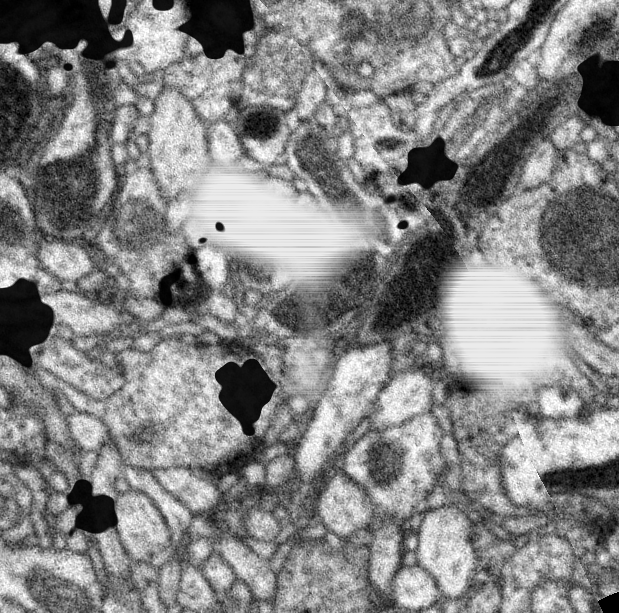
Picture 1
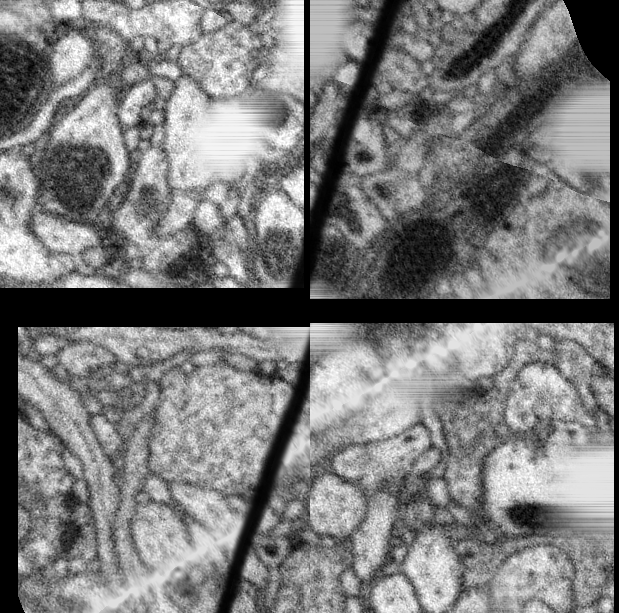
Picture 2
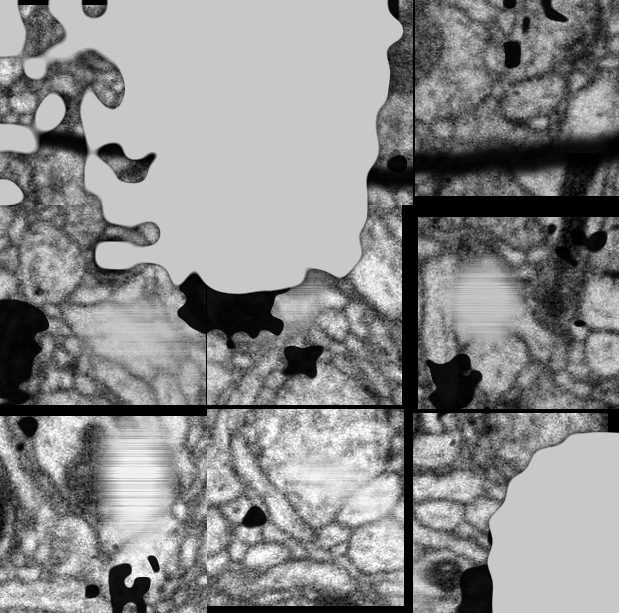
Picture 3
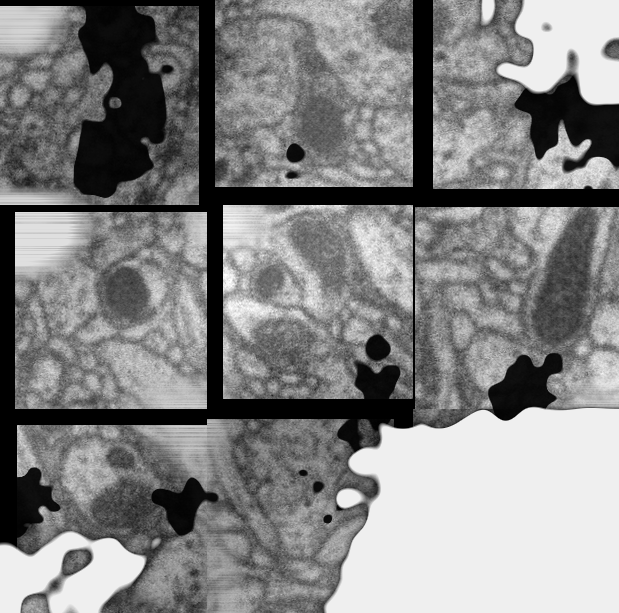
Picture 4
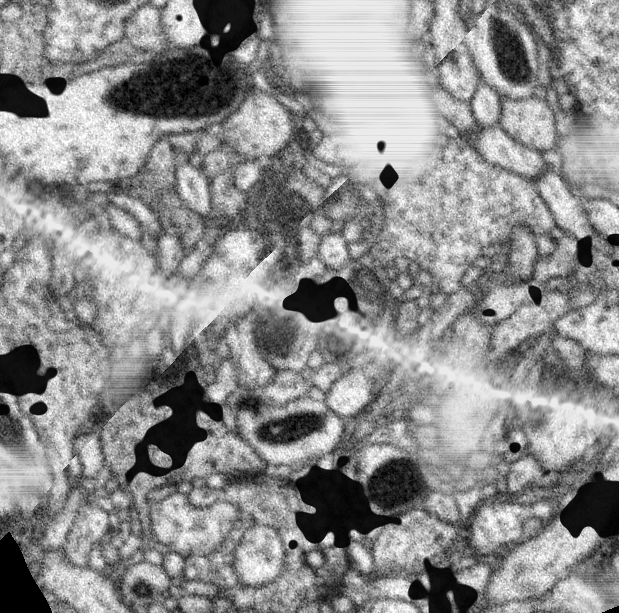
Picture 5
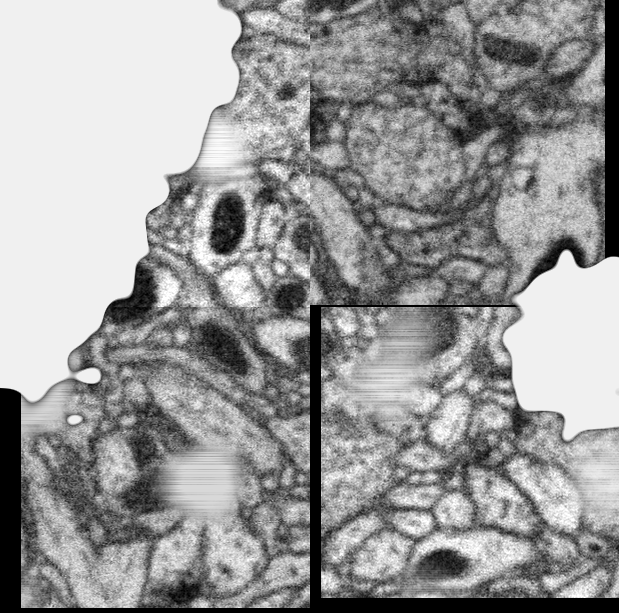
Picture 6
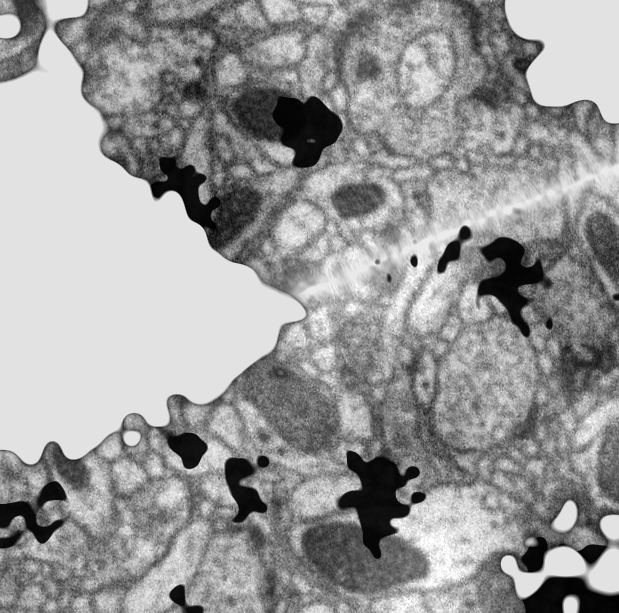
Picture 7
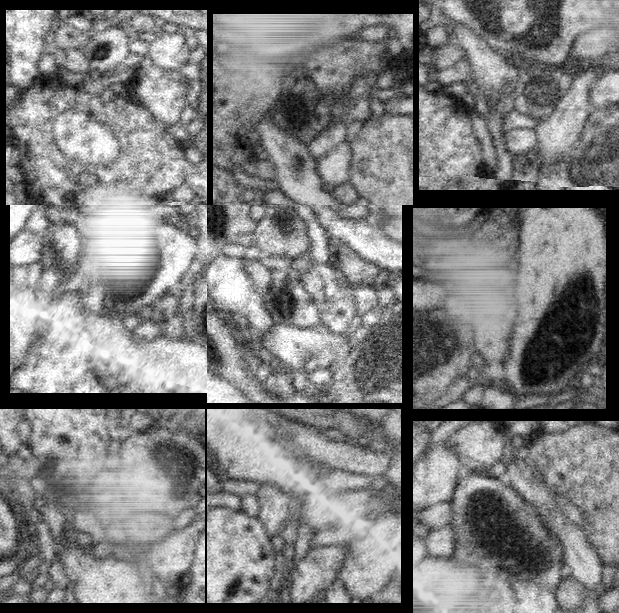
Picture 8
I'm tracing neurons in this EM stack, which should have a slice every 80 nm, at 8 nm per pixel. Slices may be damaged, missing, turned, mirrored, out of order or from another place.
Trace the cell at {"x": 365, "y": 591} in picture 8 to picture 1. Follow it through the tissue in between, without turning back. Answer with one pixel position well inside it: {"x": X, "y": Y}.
{"x": 143, "y": 534}

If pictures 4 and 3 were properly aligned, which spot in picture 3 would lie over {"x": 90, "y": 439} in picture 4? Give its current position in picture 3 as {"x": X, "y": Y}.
{"x": 72, "y": 400}

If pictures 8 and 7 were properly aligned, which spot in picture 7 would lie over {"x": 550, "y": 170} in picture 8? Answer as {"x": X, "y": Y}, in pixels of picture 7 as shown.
{"x": 488, "y": 528}

